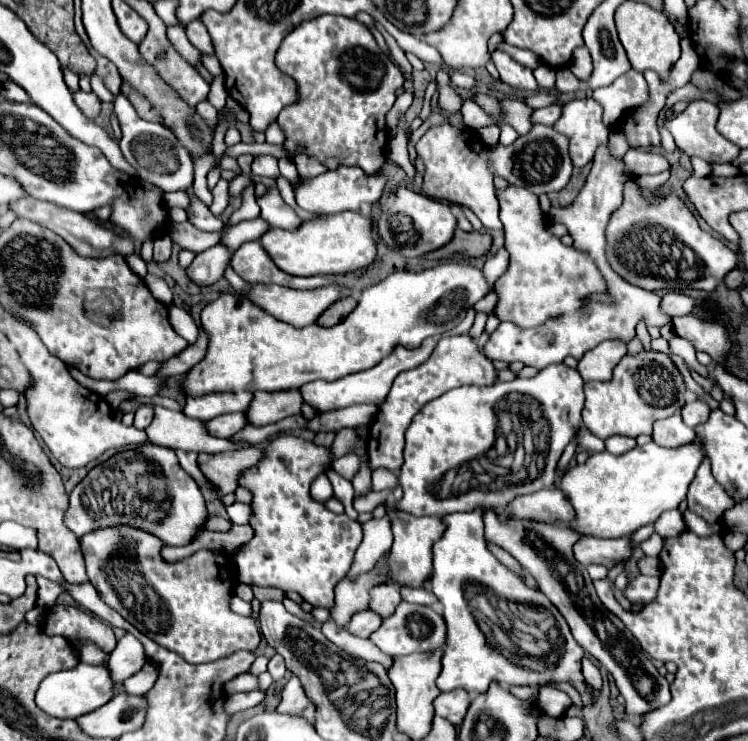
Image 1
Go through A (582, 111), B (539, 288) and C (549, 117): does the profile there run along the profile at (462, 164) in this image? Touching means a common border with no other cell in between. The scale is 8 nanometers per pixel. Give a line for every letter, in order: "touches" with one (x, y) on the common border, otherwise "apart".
A: touches (568, 144)
B: touches (500, 209)
C: touches (543, 124)

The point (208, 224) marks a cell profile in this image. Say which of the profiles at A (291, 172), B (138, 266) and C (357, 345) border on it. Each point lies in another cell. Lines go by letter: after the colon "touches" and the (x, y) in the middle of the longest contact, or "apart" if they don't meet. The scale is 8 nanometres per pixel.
A: apart
B: apart
C: apart

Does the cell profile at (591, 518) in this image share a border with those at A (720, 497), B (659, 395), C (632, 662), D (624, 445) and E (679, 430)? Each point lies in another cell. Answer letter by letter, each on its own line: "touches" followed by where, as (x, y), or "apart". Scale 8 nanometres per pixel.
A: touches (694, 477)
B: touches (593, 434)
C: touches (571, 529)
D: touches (617, 454)
E: touches (673, 447)

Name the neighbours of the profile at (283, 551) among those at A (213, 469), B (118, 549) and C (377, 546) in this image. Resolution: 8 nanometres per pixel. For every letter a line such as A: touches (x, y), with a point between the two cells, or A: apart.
A: touches (249, 466)
B: touches (235, 567)
C: touches (355, 551)

